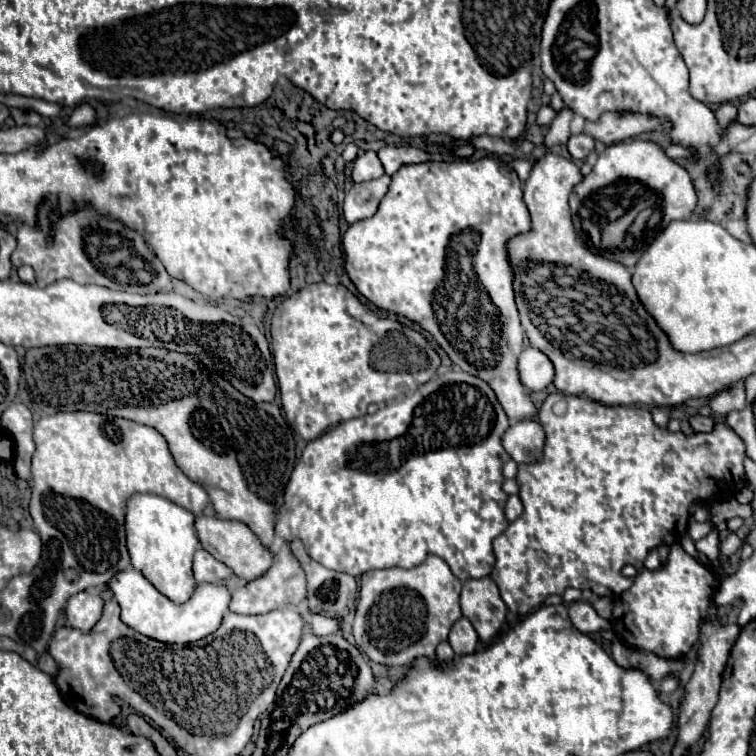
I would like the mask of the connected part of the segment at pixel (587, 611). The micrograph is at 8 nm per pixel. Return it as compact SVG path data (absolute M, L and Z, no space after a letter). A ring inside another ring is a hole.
M573 601L569 607L569 619L581 633L595 633L601 629L609 629L609 621L601 619L595 609L585 601Z

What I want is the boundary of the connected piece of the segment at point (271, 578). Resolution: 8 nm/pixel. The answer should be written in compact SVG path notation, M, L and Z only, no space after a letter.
M283 545L279 549L271 569L263 577L245 583L243 587L239 587L233 593L229 609L233 613L241 613L241 615L259 615L259 613L269 613L269 611L283 607L283 605L299 607L305 601L305 593L307 593L307 587L305 587L305 581L303 581L303 569L299 569L299 563L295 561L295 557L291 557L289 547Z

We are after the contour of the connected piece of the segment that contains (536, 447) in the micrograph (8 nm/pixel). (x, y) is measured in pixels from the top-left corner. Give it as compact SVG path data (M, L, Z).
M523 419L509 425L501 443L505 451L511 455L511 459L515 459L517 463L527 463L537 461L543 449L543 439L543 427L533 419Z

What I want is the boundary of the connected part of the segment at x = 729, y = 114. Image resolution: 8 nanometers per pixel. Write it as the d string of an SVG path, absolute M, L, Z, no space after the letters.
M725 103L717 109L717 119L719 119L719 127L723 131L727 131L735 121L737 121L737 107L733 103Z

